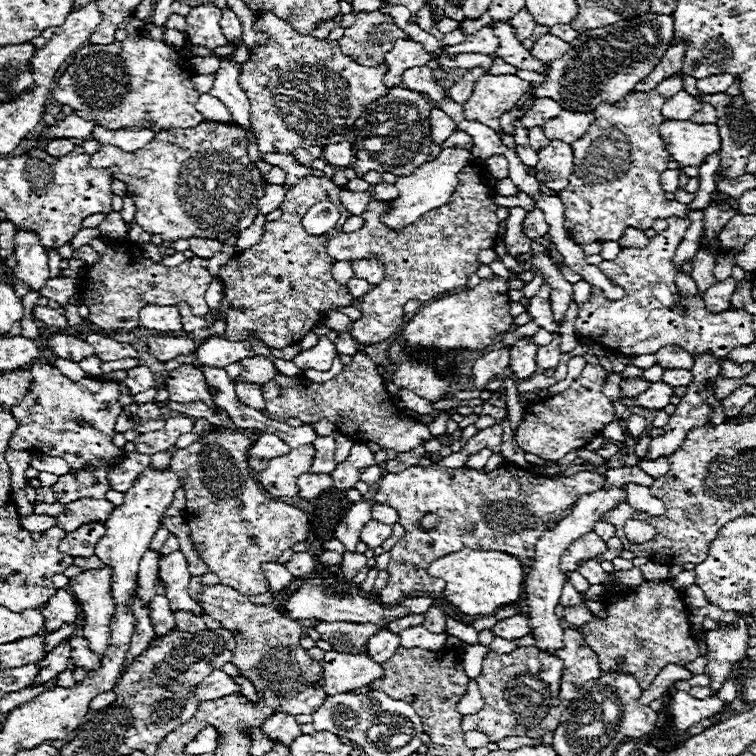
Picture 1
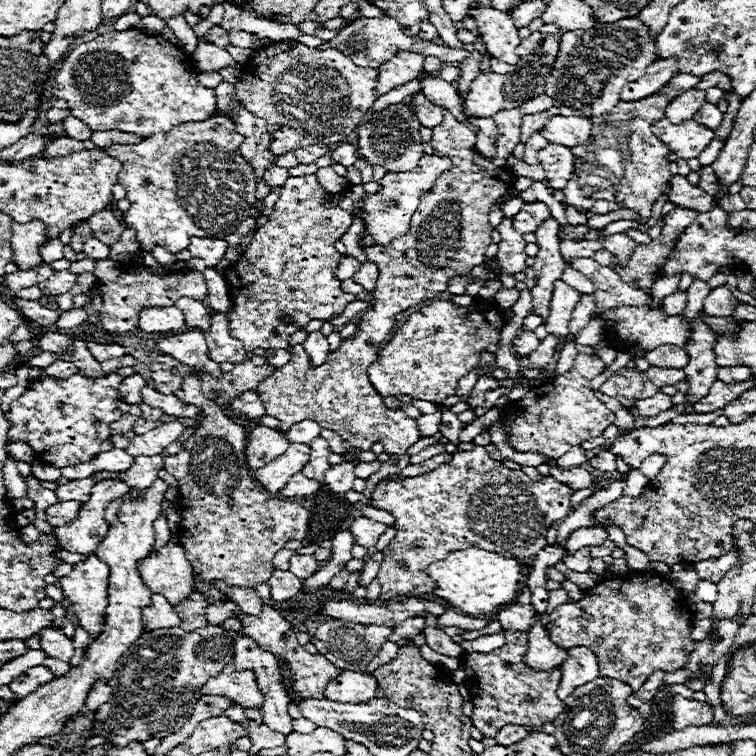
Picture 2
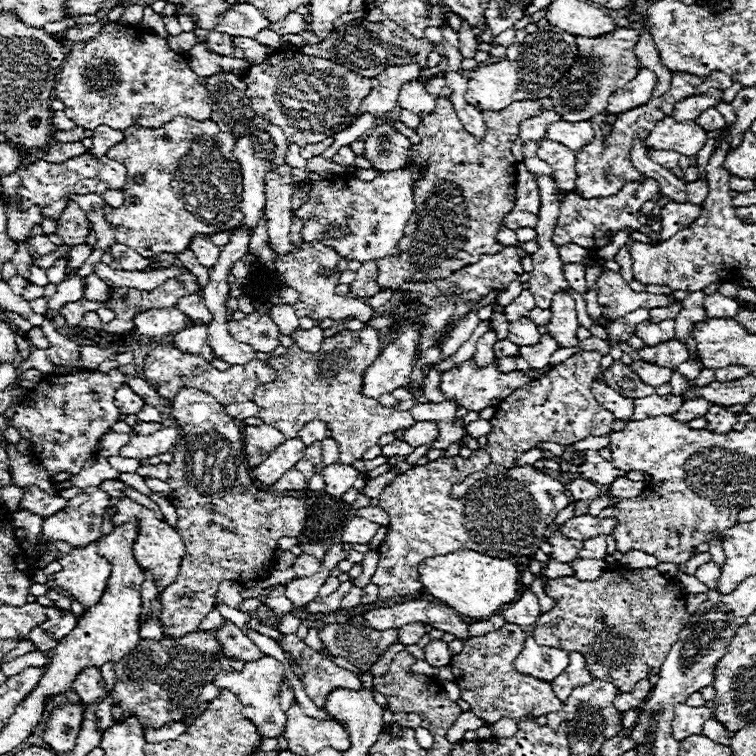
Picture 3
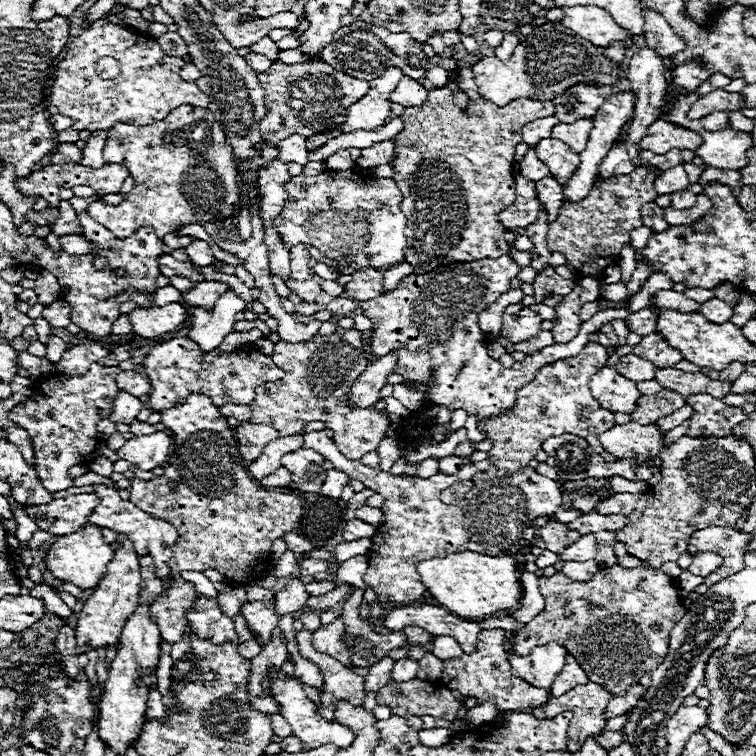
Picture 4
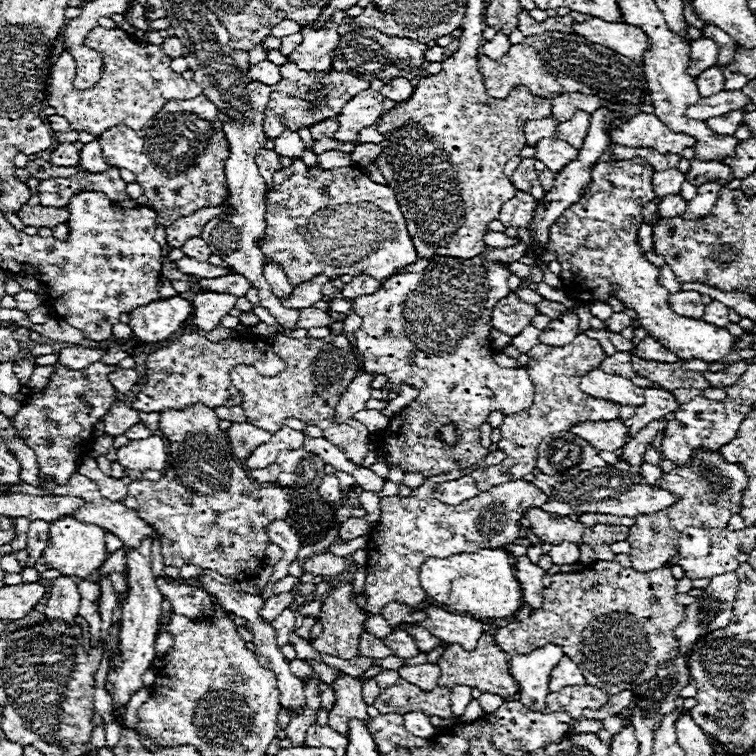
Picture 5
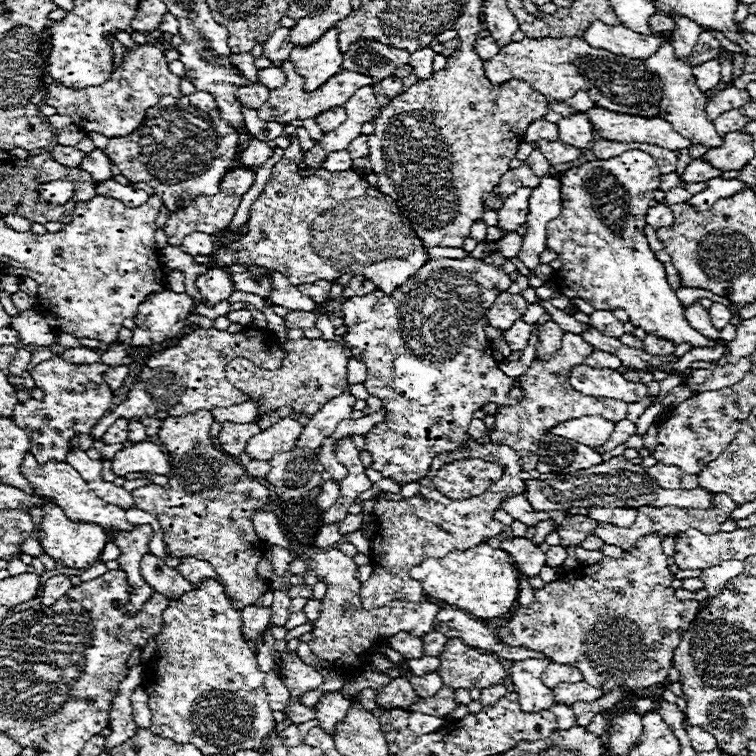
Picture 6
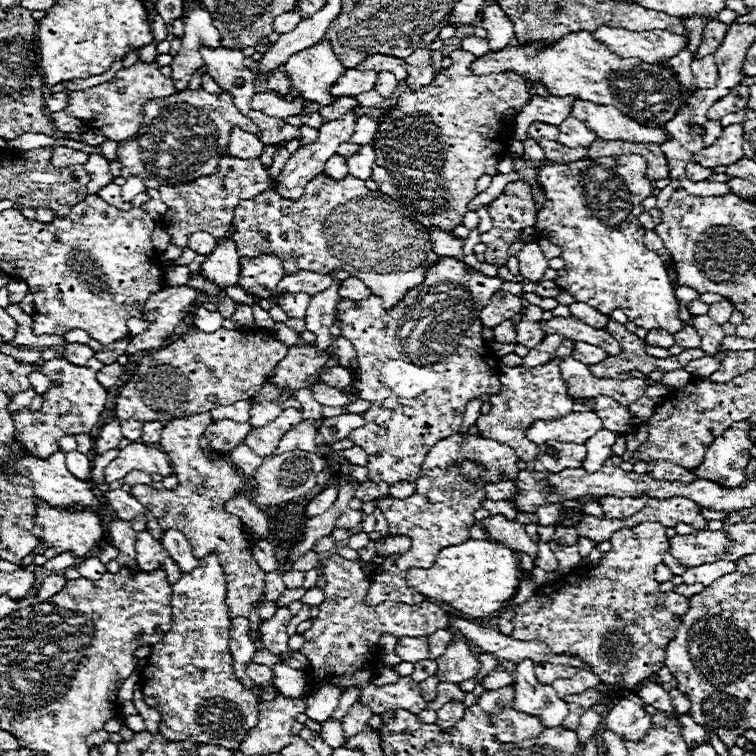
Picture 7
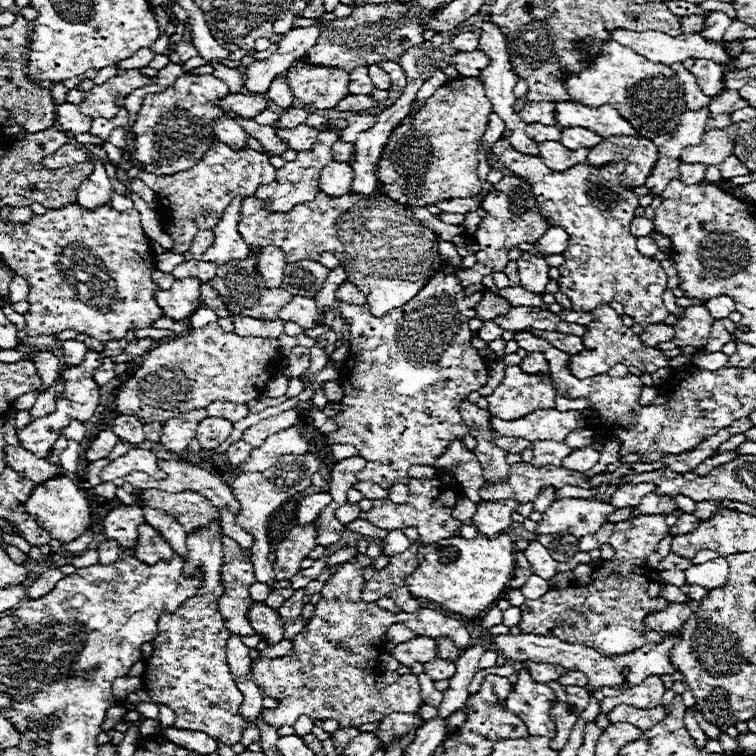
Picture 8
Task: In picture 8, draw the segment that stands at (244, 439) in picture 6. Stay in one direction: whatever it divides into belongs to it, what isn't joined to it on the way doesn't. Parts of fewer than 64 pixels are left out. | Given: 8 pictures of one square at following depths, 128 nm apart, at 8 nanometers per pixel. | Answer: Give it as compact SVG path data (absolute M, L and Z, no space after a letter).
M204 418L198 424L196 440L202 444L204 450L212 450L230 436L232 428L234 428L234 424L224 418Z

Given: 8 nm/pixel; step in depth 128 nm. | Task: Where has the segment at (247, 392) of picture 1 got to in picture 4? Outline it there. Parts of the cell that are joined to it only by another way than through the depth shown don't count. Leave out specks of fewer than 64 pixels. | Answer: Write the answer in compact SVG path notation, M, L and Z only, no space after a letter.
M226 404L218 408L222 416L226 418L236 418L236 420L250 420L252 418L252 408L250 404Z

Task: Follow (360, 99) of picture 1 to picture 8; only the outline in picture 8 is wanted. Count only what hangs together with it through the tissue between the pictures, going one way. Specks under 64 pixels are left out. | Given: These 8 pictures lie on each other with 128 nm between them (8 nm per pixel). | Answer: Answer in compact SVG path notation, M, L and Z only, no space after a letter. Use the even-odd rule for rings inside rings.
M360 66L360 68L354 68L350 72L350 84L348 84L348 92L350 94L370 94L374 90L374 84L372 84L372 78L368 74L368 68L366 66ZM228 94L220 100L220 106L224 110L234 110L244 118L254 118L256 114L266 112L270 108L270 102L260 94Z

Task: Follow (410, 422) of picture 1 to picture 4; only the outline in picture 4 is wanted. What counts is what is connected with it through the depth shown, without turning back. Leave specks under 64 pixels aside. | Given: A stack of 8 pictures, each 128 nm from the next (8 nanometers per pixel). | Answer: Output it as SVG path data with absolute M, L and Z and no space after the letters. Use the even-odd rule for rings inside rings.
M462 66L460 70L460 86L470 98L470 110L466 114L462 114L454 106L452 92L448 88L436 88L430 90L430 98L424 106L406 108L406 112L400 116L404 122L404 132L394 136L398 154L390 166L394 170L392 176L404 194L402 212L408 220L406 236L410 242L404 252L404 262L414 268L414 274L432 272L442 264L498 258L510 252L510 246L504 240L506 228L500 224L498 214L506 210L516 198L512 176L514 148L522 142L522 126L526 122L532 122L534 118L544 118L546 114L554 114L554 104L550 100L518 98L510 102L510 106L502 108L494 106L492 102L482 102L482 98L478 98L472 70L468 66ZM342 330L334 332L328 336L316 336L308 344L290 344L290 342L278 342L274 346L274 362L278 368L286 372L286 376L278 382L266 382L258 386L254 402L250 402L254 414L250 422L270 422L280 436L292 436L292 434L302 434L304 426L312 420L322 420L326 426L334 432L334 442L342 454L350 460L360 460L364 454L372 452L378 448L380 440L386 438L386 430L390 426L390 416L386 410L376 410L374 406L370 408L352 408L348 406L348 394L354 384L354 380L366 370L368 366L368 354L364 350L364 334L358 330Z

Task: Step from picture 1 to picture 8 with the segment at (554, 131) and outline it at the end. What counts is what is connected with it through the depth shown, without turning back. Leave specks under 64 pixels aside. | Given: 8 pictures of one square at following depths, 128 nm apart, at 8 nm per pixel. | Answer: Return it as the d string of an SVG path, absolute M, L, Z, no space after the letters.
M572 126L572 128L562 128L562 136L560 142L568 148L568 150L576 150L576 148L590 148L596 146L598 142L602 142L602 136L580 128L580 126Z

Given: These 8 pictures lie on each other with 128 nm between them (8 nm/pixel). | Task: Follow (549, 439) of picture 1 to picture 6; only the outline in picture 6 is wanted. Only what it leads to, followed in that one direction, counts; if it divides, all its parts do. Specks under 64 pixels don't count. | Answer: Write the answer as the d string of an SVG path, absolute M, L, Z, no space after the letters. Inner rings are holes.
M566 332L564 344L558 352L552 354L548 360L534 360L532 366L518 378L522 388L526 390L526 398L518 406L500 406L496 416L496 432L490 434L490 438L498 444L508 444L514 448L514 452L520 456L522 470L530 472L538 464L538 442L542 436L558 426L564 420L572 420L578 416L602 416L606 420L612 420L614 424L626 418L626 402L612 400L612 398L592 398L576 392L570 386L570 370L574 366L584 364L584 360L594 352L594 346L590 346L582 336ZM482 460L454 462L438 470L434 488L452 500L466 500L486 492L498 478L502 478L502 466Z

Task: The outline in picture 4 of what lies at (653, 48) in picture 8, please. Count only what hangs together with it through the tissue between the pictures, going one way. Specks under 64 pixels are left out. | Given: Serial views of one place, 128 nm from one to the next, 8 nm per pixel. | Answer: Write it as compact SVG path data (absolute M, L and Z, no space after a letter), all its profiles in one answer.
M572 6L562 10L564 10L562 24L576 32L578 36L592 42L594 46L606 46L612 40L620 40L626 46L630 46L632 42L630 32L620 28L614 22L614 18L598 6Z

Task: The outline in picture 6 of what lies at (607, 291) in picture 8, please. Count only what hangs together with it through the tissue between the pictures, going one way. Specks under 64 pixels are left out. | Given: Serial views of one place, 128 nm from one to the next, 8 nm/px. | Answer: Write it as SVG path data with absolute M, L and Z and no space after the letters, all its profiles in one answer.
M628 150L610 160L594 160L566 170L566 174L562 174L562 214L548 226L548 248L554 250L558 254L558 260L562 262L562 268L556 272L554 282L566 298L582 298L596 310L626 310L632 324L644 328L646 334L666 338L674 344L686 342L692 348L714 348L720 340L702 336L686 322L682 304L666 280L664 264L656 260L654 252L646 244L644 218L658 186L658 166L654 158L642 150Z

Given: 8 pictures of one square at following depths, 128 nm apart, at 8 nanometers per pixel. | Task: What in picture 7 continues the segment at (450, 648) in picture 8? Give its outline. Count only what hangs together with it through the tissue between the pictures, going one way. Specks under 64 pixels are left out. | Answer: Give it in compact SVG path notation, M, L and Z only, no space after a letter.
M438 630L438 632L430 634L428 638L430 638L430 658L434 660L434 658L438 658L438 656L444 654L446 646L450 644L450 640L452 640L454 636L452 636L448 630Z

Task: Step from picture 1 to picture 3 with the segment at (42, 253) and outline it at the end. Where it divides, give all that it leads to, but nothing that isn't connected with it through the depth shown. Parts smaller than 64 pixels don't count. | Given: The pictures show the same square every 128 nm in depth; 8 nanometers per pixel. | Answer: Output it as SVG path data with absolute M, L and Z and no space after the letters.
M8 206L8 234L14 242L24 244L36 224L42 224L42 214L38 206L32 206L26 212L20 212L16 206Z

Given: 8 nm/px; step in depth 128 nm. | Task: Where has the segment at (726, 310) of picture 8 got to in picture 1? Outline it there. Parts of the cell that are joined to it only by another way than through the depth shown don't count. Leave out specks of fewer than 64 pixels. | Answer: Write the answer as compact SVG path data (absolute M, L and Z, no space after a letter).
M726 278L724 282L716 282L712 284L706 292L704 292L704 304L710 312L722 312L730 308L730 296L736 290L736 280L734 278Z

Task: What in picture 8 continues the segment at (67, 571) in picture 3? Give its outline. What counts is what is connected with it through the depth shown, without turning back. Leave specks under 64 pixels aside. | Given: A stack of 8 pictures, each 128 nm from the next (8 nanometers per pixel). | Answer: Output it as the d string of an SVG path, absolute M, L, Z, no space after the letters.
M68 476L54 478L50 482L44 482L42 486L36 486L32 496L26 502L26 508L36 518L36 522L46 532L50 532L52 538L56 538L60 542L72 542L72 540L80 538L92 524L92 510L90 510L86 496Z

